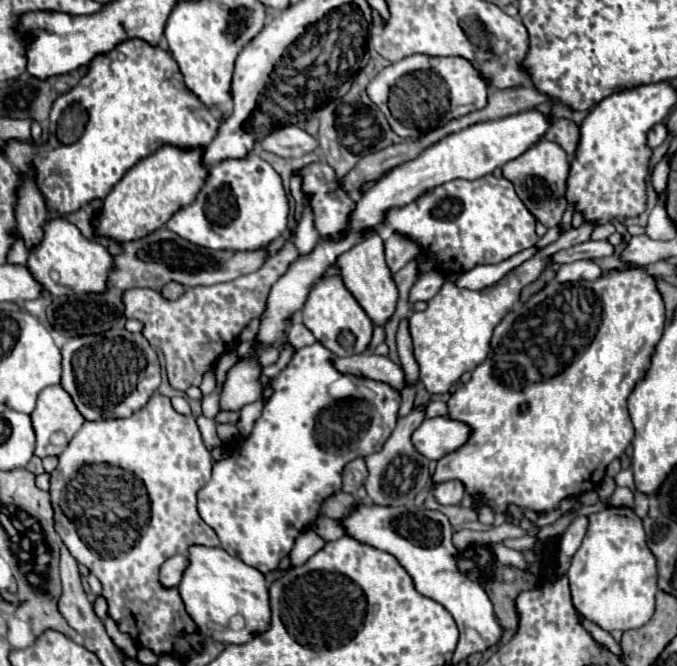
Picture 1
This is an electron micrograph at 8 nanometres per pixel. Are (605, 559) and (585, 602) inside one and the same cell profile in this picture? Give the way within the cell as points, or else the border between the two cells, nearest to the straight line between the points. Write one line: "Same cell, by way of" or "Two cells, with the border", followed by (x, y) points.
Same cell, by way of (590, 593)

